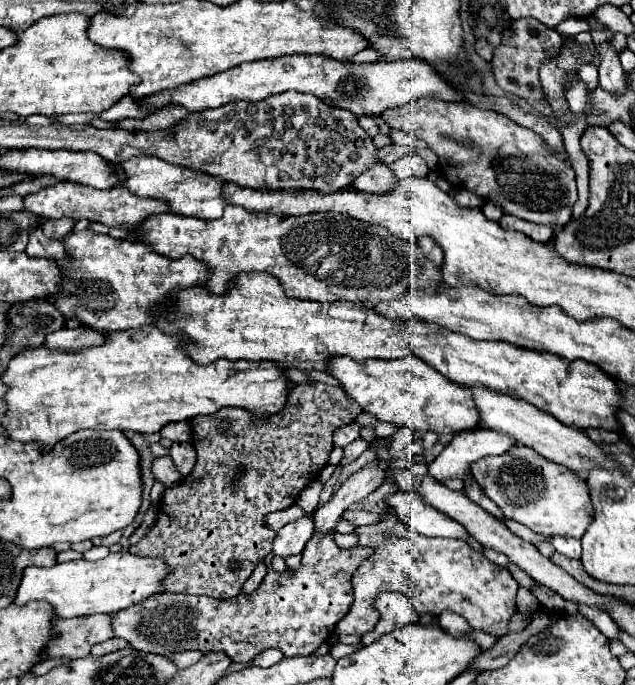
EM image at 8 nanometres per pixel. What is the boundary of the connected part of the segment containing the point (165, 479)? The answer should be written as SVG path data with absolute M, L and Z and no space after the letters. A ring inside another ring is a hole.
M157 457L153 463L153 475L159 479L165 487L173 487L181 481L181 473L175 469L171 457Z

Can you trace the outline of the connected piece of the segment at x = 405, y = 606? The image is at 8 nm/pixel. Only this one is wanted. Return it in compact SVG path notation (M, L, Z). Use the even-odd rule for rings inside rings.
M381 593L375 601L375 607L381 613L381 619L371 633L365 633L361 637L363 645L371 645L381 635L391 633L393 629L399 629L399 627L405 627L405 625L417 621L417 615L415 615L409 599L403 597L401 593Z

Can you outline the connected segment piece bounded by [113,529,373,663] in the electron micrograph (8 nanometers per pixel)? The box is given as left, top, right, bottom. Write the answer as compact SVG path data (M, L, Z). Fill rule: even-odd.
M317 529L303 549L301 567L297 571L287 569L283 573L277 573L273 571L273 567L269 567L261 585L249 595L241 593L239 597L233 597L233 599L211 599L211 597L157 593L149 597L147 601L141 601L129 609L123 609L121 613L113 613L115 637L129 641L129 645L137 651L157 653L157 655L167 655L167 657L171 657L177 651L197 649L201 653L221 651L221 653L227 653L227 657L235 663L251 663L255 655L271 647L283 651L285 657L311 655L335 633L337 623L341 621L341 617L347 615L353 603L351 577L357 571L357 567L363 563L363 559L371 557L373 553L371 547L361 547L361 545L355 545L351 549L341 549L335 543L333 535L335 531L323 533Z

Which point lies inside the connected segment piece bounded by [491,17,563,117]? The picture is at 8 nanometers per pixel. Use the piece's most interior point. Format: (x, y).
(526, 44)

